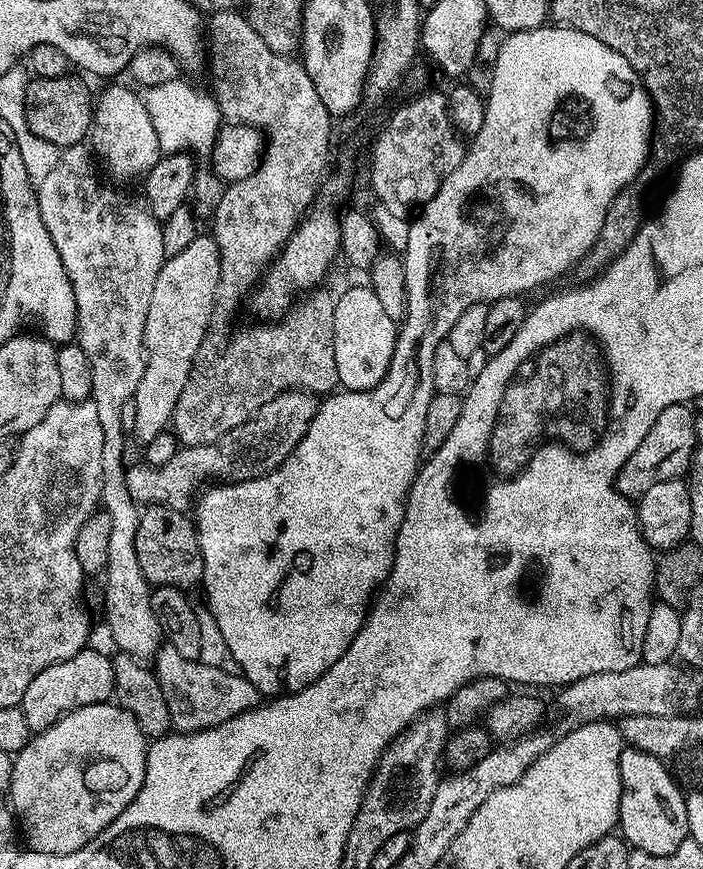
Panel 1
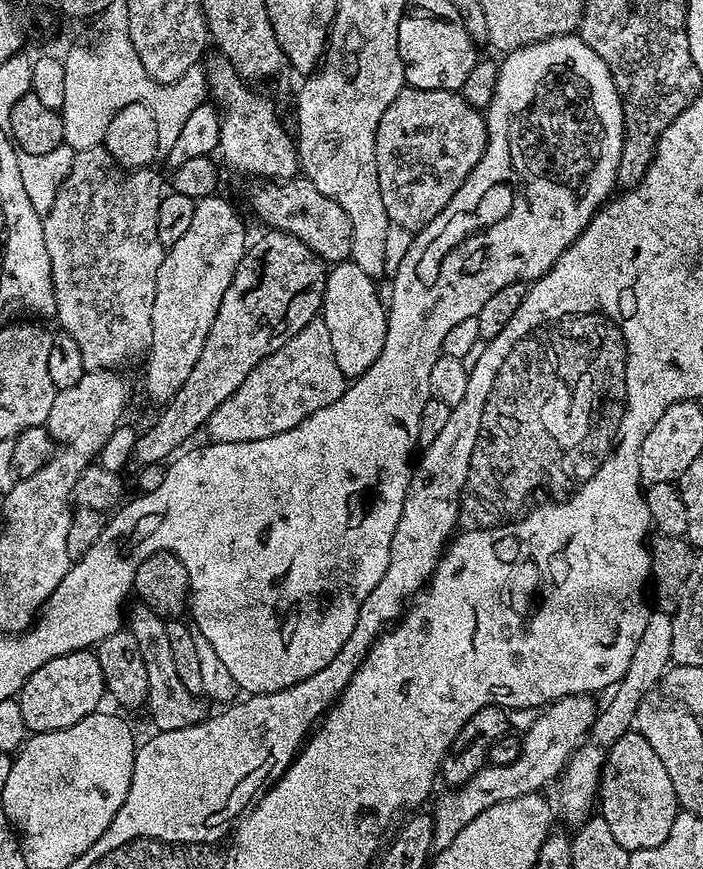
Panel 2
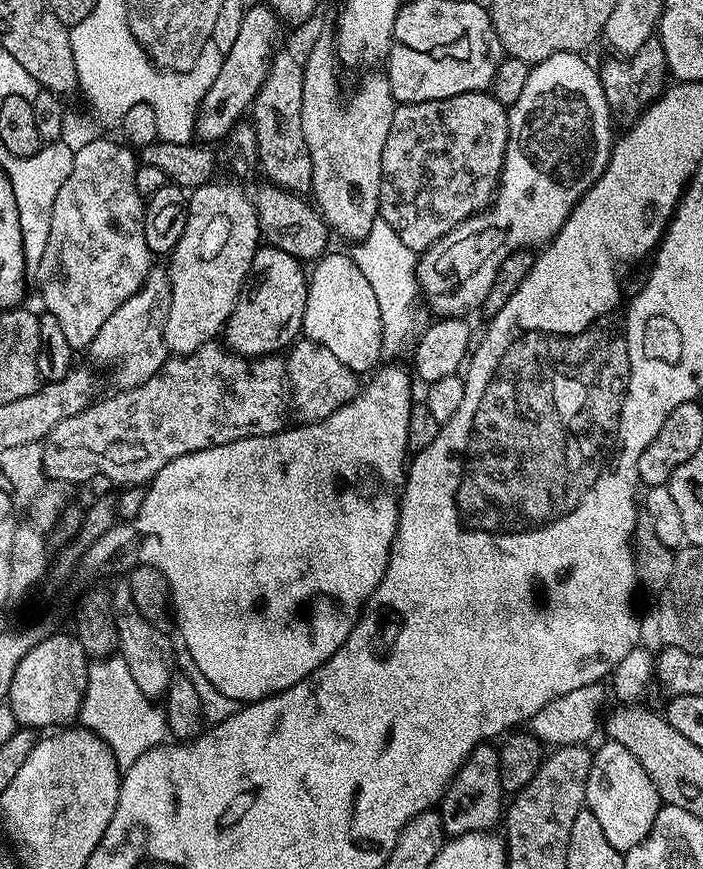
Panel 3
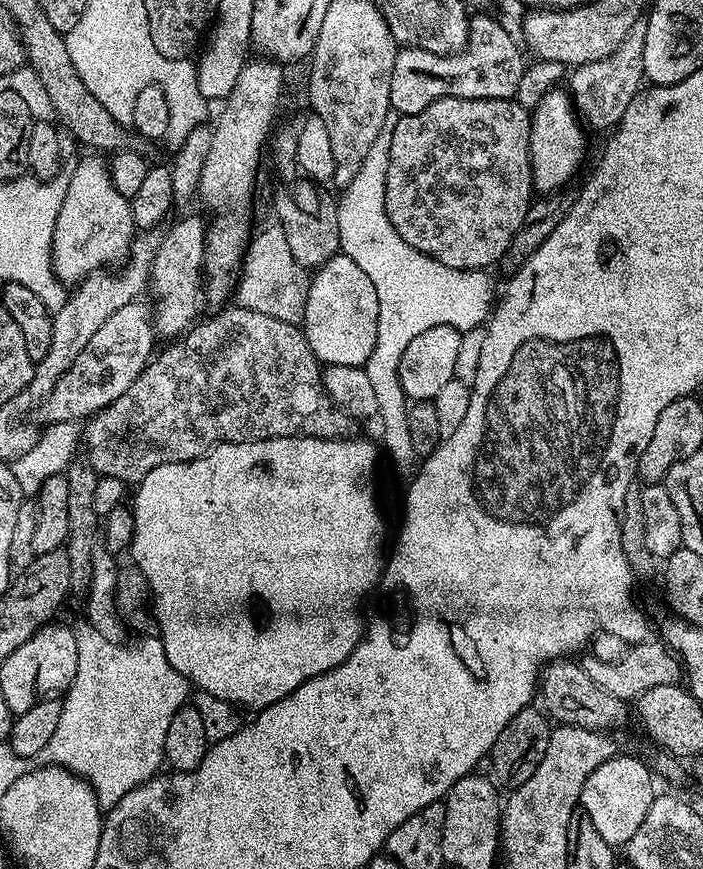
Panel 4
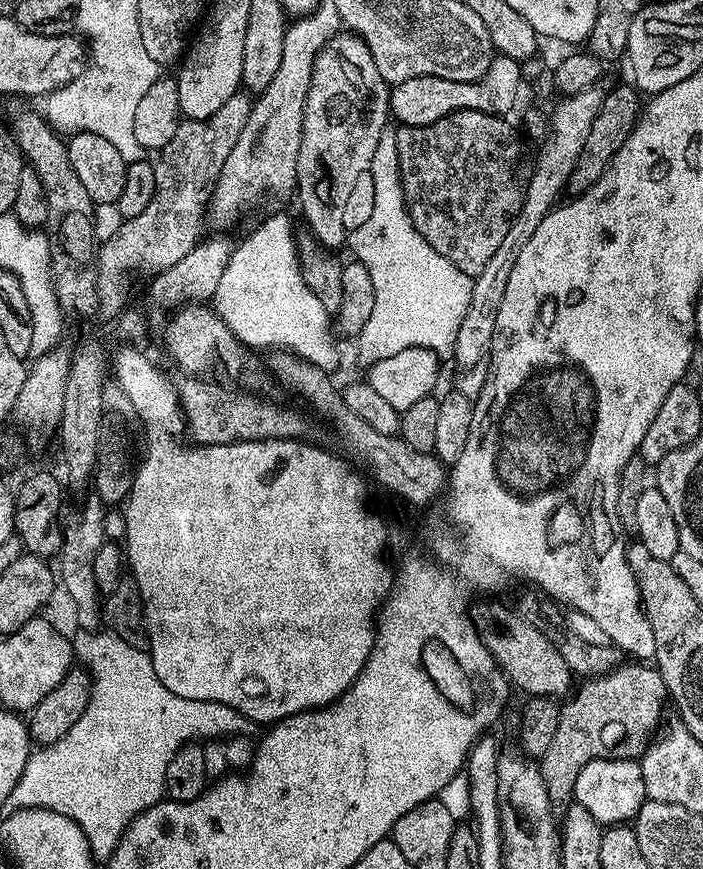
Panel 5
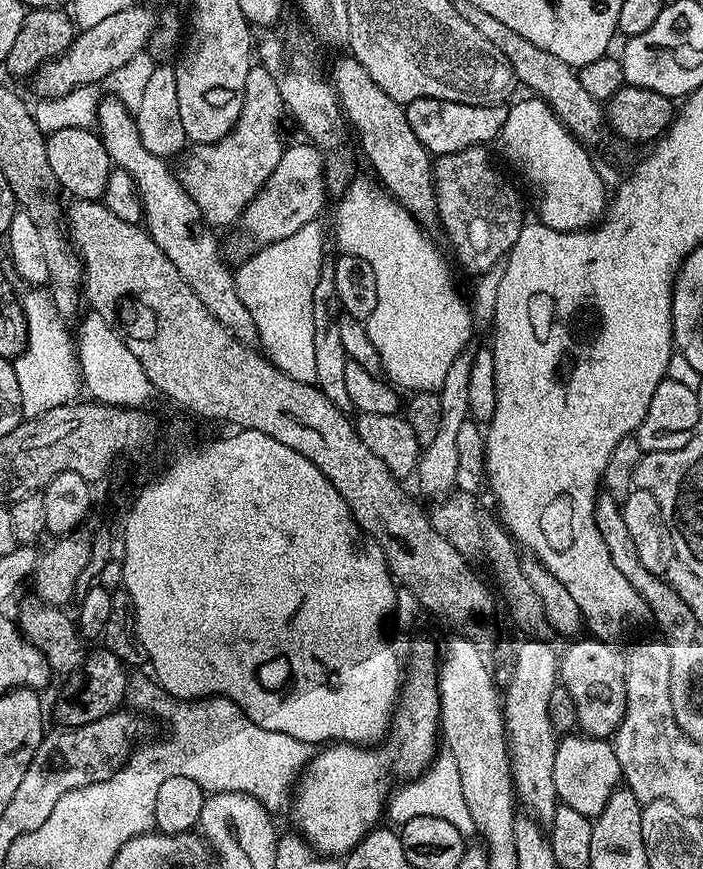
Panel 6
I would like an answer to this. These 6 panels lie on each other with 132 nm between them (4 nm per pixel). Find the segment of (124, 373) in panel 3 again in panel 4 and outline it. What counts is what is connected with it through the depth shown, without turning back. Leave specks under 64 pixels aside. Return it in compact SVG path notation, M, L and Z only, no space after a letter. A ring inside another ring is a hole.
M196 216L180 220L164 237L155 249L150 279L150 292L156 299L154 303L154 328L157 333L168 338L176 338L192 327L196 316L196 299L202 292L202 273L204 272L205 221Z

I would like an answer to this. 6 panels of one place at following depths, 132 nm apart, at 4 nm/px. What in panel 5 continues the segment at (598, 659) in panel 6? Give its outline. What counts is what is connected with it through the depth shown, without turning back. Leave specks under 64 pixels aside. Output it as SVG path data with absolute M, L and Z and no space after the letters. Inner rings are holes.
M625 662L604 676L585 679L581 683L584 685L581 688L579 685L567 697L566 702L560 704L558 730L554 733L554 739L546 749L546 754L538 760L542 782L546 782L546 794L557 809L563 810L573 803L574 782L582 766L595 760L635 760L643 756L650 741L657 735L656 727L659 726L660 715L664 712L664 700L666 704L669 699L668 688L664 685L659 668L655 666L647 668L646 665L640 664L644 662L632 663L636 664Z

